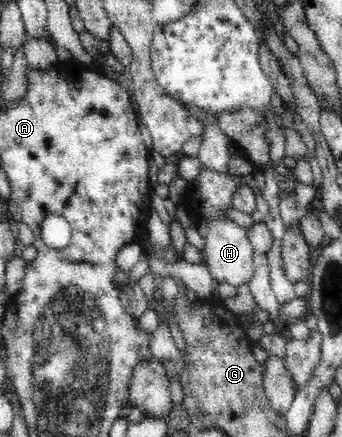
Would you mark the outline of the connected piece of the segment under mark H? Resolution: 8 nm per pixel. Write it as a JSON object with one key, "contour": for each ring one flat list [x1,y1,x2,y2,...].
{"contour":[[215,218,208,225,206,236,206,265,216,282,227,282,235,287,243,287,253,277,253,257,256,255,248,237,248,229,229,218]]}

